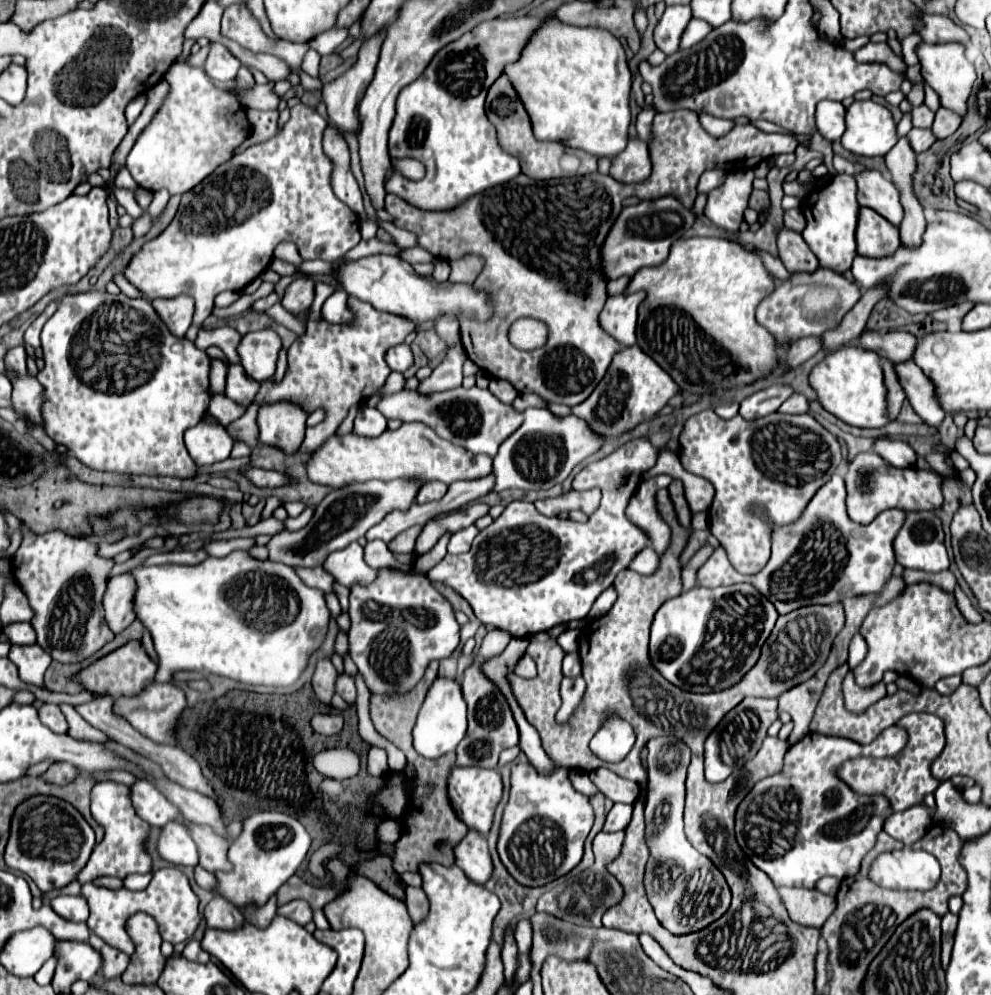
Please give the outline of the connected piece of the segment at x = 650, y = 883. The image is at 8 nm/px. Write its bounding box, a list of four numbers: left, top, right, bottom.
[645,737,731,935]

